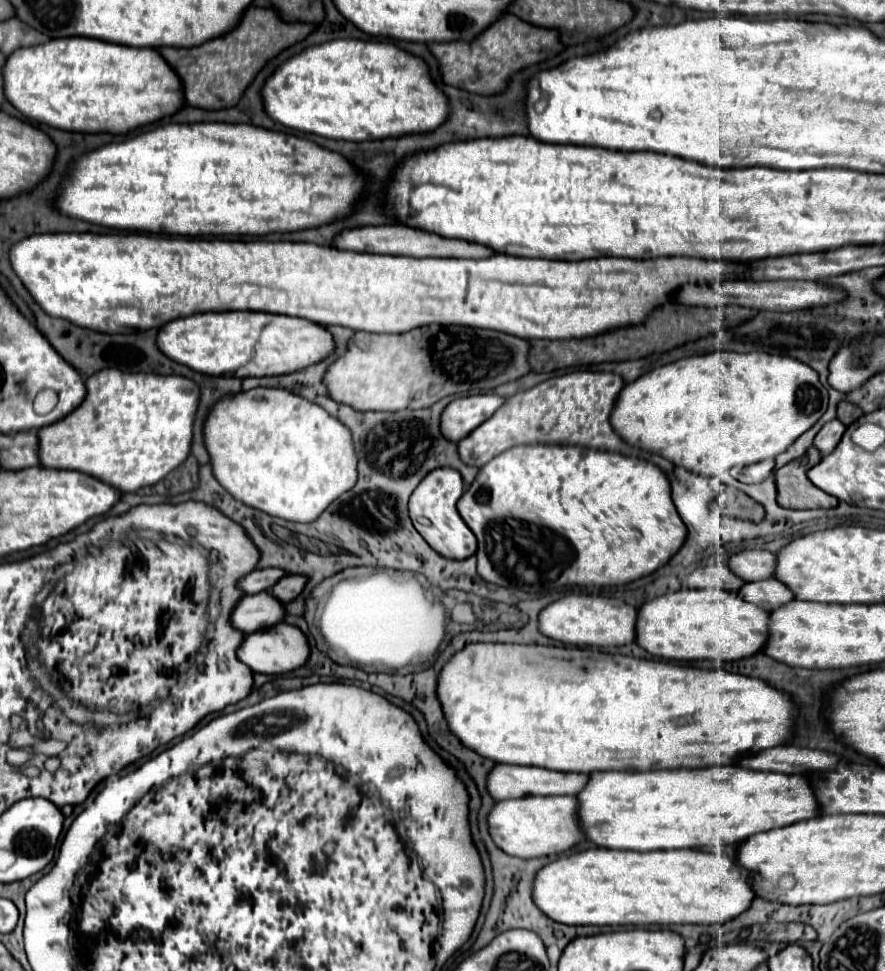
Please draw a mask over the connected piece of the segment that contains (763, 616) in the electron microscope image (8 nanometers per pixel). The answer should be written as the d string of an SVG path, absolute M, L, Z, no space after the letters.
M679 589L637 609L635 643L647 653L673 661L735 661L761 649L767 639L767 611L723 589Z

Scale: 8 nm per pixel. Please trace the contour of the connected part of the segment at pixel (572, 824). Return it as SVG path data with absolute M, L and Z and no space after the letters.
M555 795L555 797L519 797L519 799L505 799L497 801L487 815L489 835L493 843L513 857L543 857L553 853L563 853L571 849L575 843L583 841L579 825L575 821L575 807L577 799L569 795Z

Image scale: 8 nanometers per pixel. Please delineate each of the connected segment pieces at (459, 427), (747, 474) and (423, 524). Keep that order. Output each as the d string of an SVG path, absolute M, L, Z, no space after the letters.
M493 393L471 395L471 397L451 401L441 415L443 435L449 441L461 441L475 427L487 421L503 403L505 403L505 397L493 395Z
M767 459L767 461L759 461L759 463L753 463L753 465L747 465L747 467L735 467L731 469L731 475L741 481L741 483L761 483L765 481L775 469L775 461Z
M441 467L431 471L409 499L409 517L415 529L439 555L449 559L467 559L477 551L477 537L457 513L457 501L461 495L463 495L461 473L451 467Z

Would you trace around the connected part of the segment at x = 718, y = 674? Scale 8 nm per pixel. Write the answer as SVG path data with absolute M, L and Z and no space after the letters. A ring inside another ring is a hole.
M469 643L457 651L439 671L437 677L437 699L443 707L445 721L451 733L471 751L495 763L509 765L535 765L553 771L649 771L649 769L679 769L679 767L711 767L711 765L733 765L743 757L751 757L769 747L781 745L791 737L795 725L795 707L789 697L759 679L727 673L723 669L707 671L695 667L681 667L665 661L647 661L625 655L607 655L597 649L581 647L551 647L551 645L511 645L511 643Z

